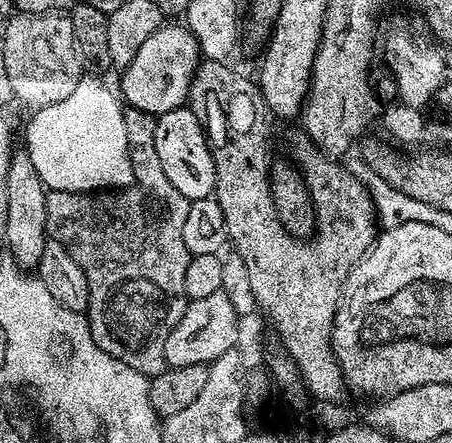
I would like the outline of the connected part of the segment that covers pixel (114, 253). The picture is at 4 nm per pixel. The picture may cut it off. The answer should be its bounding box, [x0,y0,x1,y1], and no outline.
[46,108,190,379]

